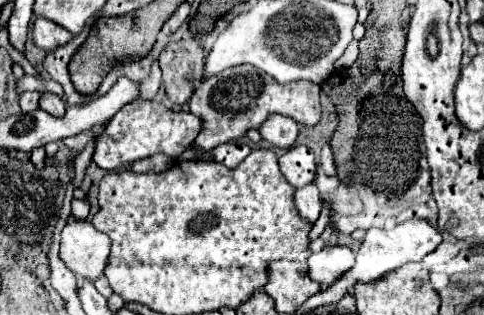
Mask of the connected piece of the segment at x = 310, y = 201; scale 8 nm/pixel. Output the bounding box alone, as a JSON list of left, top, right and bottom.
[294,180,322,222]

